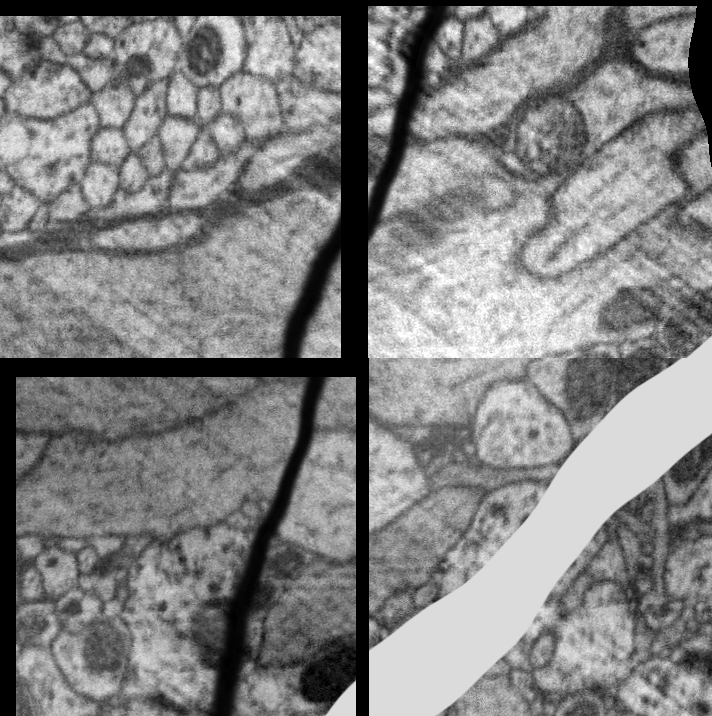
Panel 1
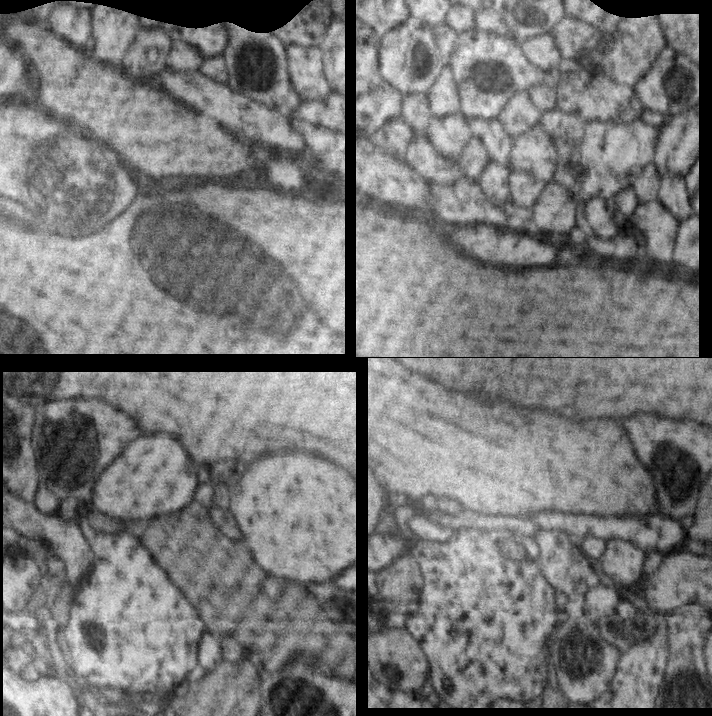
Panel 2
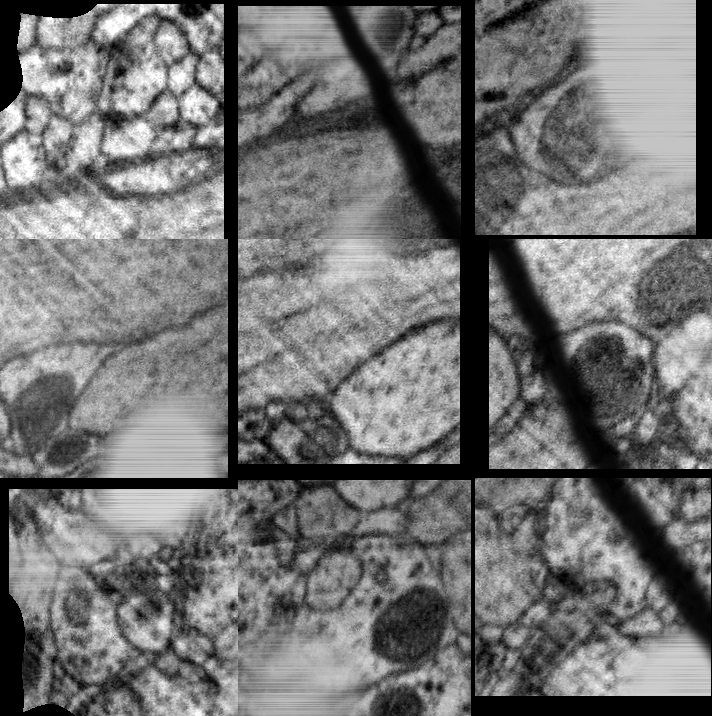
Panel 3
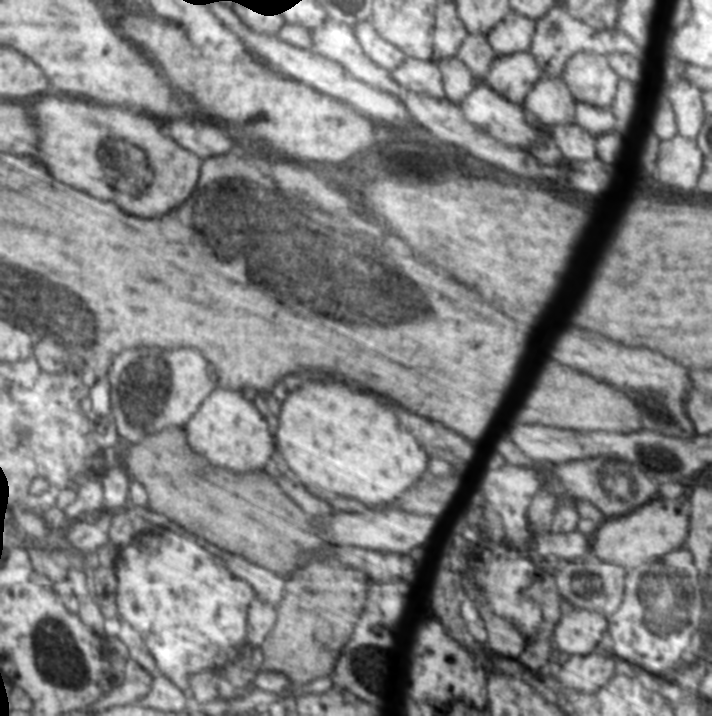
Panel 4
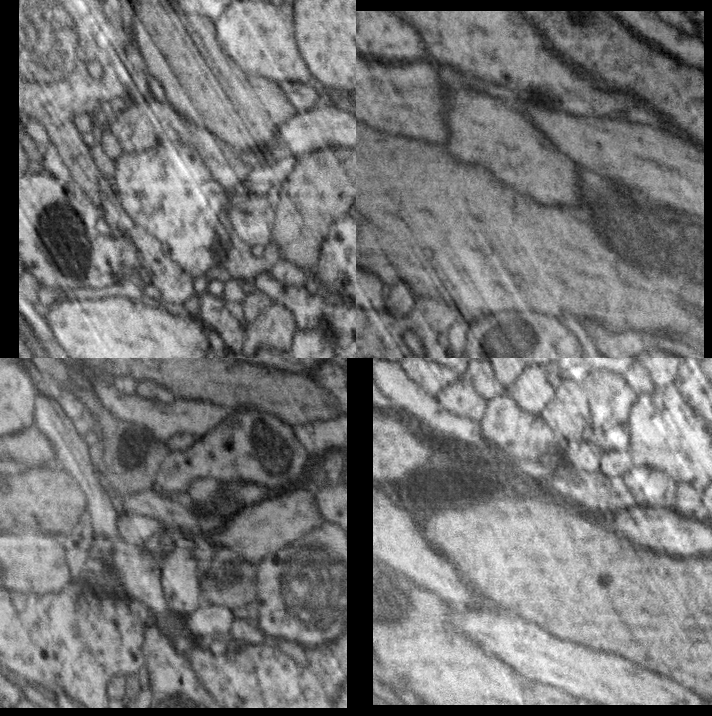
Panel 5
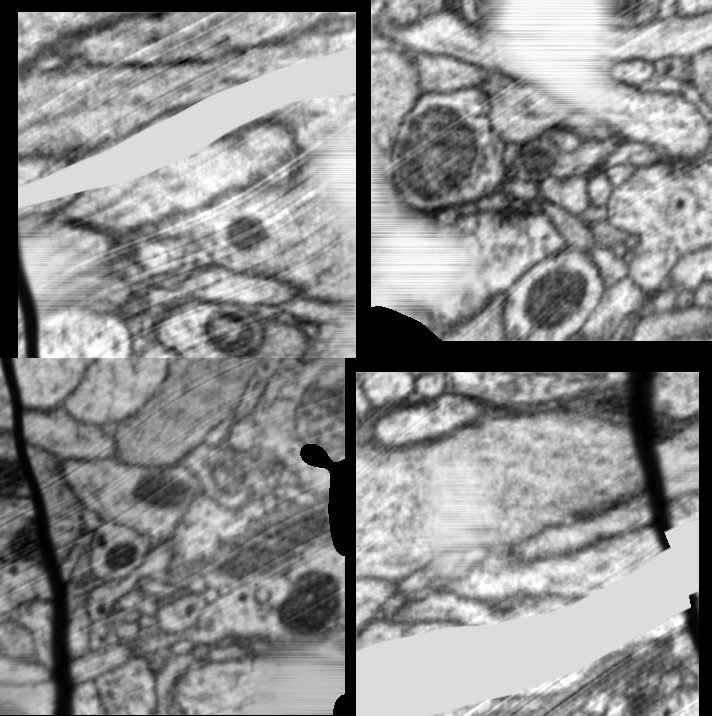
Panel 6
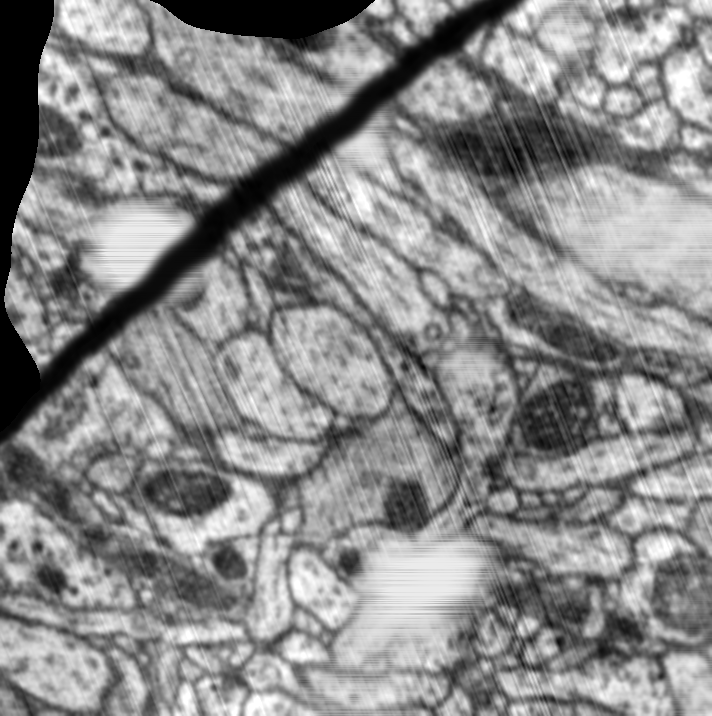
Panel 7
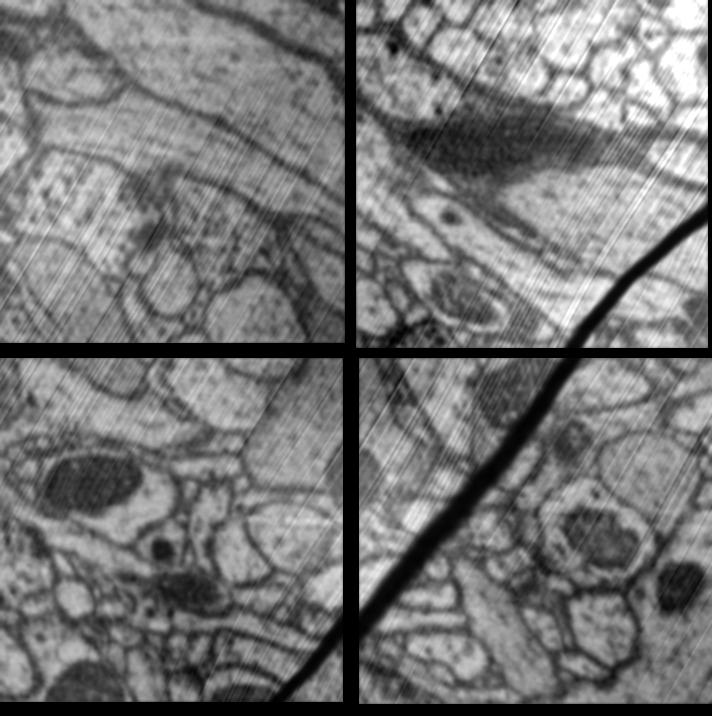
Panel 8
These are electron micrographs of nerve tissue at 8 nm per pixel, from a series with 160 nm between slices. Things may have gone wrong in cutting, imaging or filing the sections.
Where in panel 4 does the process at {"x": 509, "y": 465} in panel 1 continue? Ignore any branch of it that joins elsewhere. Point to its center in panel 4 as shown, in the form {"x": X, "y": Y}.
{"x": 231, "y": 432}

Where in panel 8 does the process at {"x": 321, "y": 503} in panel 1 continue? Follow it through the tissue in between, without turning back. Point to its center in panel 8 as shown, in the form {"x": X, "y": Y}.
{"x": 254, "y": 326}

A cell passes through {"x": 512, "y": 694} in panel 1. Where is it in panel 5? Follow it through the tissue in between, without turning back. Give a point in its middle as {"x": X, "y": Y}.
{"x": 323, "y": 185}

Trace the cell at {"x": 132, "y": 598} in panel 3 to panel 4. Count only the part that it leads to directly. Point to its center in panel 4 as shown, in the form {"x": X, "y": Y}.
{"x": 575, "y": 635}

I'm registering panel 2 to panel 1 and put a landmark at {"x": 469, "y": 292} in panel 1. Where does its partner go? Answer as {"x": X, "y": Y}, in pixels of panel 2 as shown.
{"x": 162, "y": 330}

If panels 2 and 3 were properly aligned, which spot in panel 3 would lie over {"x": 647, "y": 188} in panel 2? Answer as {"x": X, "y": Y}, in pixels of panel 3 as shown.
{"x": 38, "y": 117}

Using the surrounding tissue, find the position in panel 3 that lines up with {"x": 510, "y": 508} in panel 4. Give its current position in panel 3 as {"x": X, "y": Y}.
{"x": 227, "y": 503}

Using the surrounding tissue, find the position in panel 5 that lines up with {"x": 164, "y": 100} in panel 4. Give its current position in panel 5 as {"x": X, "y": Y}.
{"x": 528, "y": 73}

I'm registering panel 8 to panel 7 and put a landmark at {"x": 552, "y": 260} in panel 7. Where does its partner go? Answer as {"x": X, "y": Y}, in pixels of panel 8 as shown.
{"x": 492, "y": 242}

